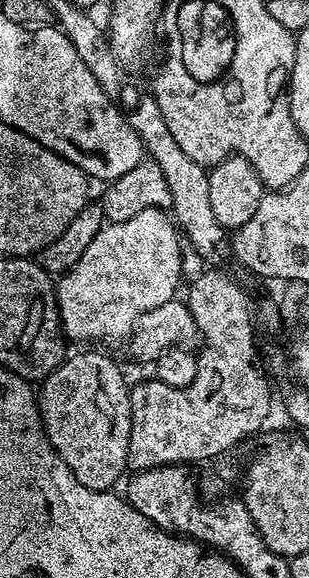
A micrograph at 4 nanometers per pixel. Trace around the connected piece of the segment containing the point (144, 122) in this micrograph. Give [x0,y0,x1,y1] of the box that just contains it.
[128,92,226,259]

